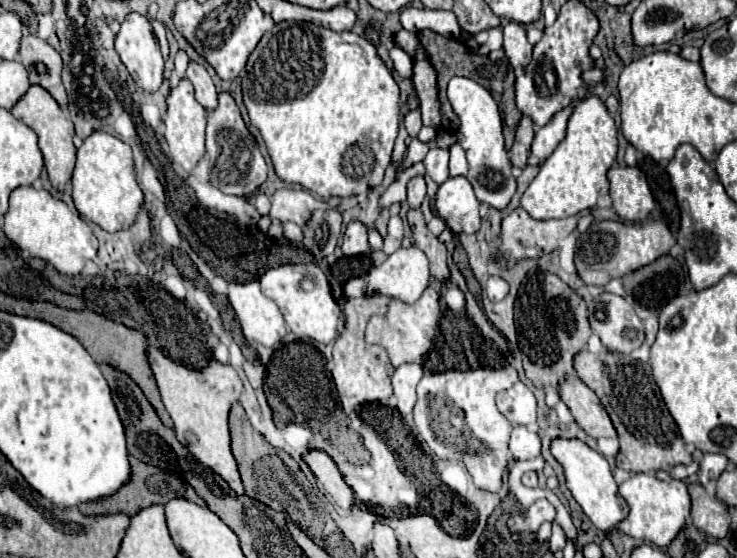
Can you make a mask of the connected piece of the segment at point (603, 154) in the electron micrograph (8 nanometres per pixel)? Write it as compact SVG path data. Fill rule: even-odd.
M586 96L578 102L568 118L564 140L544 160L538 176L524 192L522 208L536 220L568 218L594 208L596 200L608 194L606 172L616 160L616 134L616 124L598 96Z

